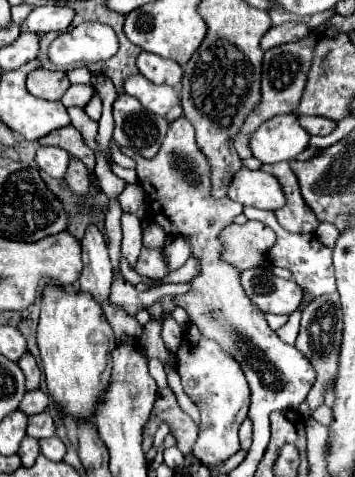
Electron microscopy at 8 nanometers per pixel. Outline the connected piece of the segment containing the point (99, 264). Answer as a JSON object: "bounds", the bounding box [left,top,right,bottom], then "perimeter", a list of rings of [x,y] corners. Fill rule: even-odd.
{"bounds":[80,223,112,305],"perimeter":[[[92,223],[88,225],[82,237],[82,277],[80,287],[84,293],[90,293],[100,305],[106,303],[112,285],[112,265],[108,259],[108,247],[104,231]]]}

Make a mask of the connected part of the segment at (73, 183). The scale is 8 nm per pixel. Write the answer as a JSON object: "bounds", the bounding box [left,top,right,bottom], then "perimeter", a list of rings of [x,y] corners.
{"bounds":[64,159,90,195],"perimeter":[[[72,159],[70,161],[70,169],[64,177],[64,181],[70,185],[70,189],[78,195],[84,195],[88,191],[88,185],[90,185],[90,179],[88,179],[88,169],[78,161],[78,159]]]}

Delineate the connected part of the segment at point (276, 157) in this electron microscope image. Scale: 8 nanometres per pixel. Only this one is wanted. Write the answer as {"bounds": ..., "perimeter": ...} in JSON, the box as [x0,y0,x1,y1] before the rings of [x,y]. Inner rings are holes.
{"bounds":[250,115,310,163],"perimeter":[[[282,115],[258,127],[250,139],[250,149],[262,163],[296,159],[310,141],[310,133],[298,123],[296,115]]]}

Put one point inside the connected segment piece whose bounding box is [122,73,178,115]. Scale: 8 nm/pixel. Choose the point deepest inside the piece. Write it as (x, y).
(157, 98)

